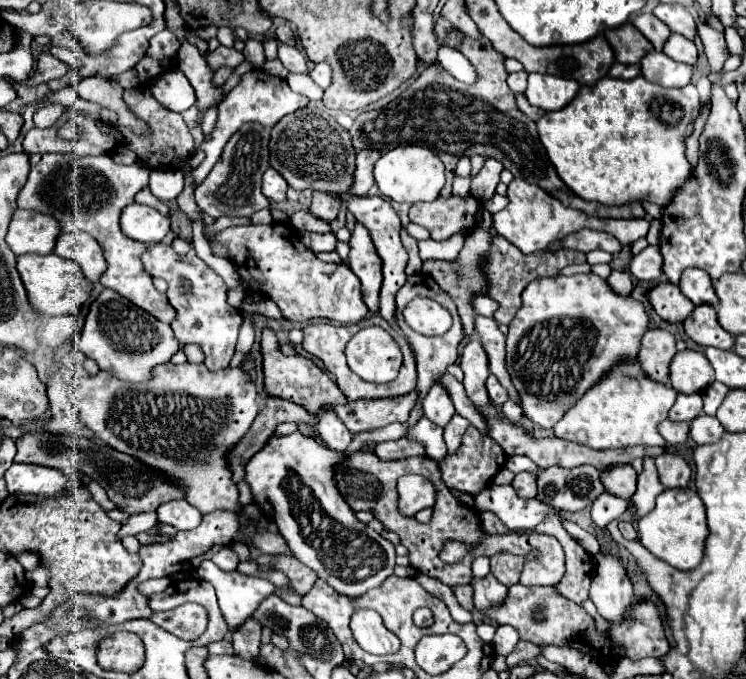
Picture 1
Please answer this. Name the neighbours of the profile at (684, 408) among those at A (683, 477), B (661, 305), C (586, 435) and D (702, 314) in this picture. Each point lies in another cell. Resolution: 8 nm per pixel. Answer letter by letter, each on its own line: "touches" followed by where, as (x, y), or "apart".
A: apart
B: apart
C: touches (672, 405)
D: apart

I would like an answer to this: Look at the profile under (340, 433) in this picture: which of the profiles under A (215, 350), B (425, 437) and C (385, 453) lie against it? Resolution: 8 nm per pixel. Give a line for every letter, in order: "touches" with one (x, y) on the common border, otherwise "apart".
A: apart
B: apart
C: apart

